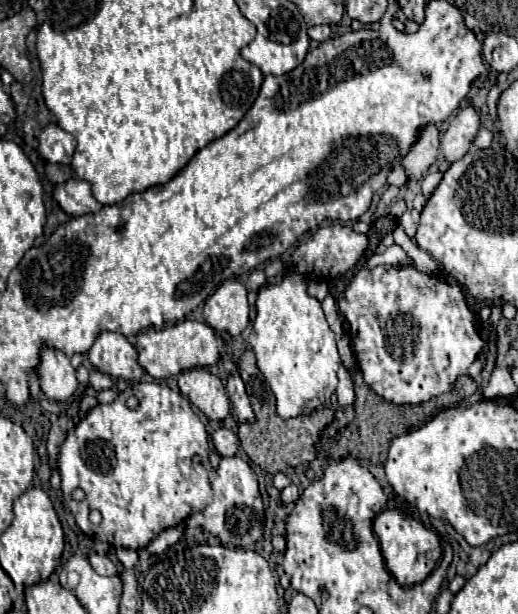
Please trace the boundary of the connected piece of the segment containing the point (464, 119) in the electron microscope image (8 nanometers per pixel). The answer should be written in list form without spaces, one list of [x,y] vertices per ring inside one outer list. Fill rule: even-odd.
[[[472,105],[460,107],[452,115],[448,129],[440,139],[444,159],[452,163],[452,161],[458,161],[460,157],[464,157],[464,153],[472,147],[472,141],[474,141],[478,129],[480,129],[480,117],[478,117],[476,109]]]

